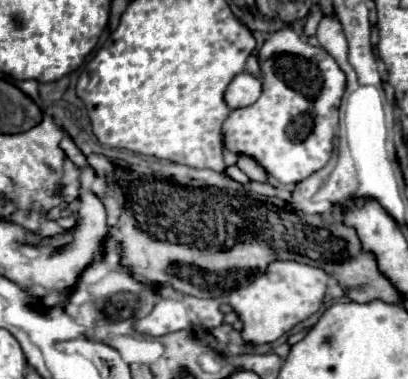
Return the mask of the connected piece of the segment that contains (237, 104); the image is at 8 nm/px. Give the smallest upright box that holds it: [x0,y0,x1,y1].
[225,72,261,110]

